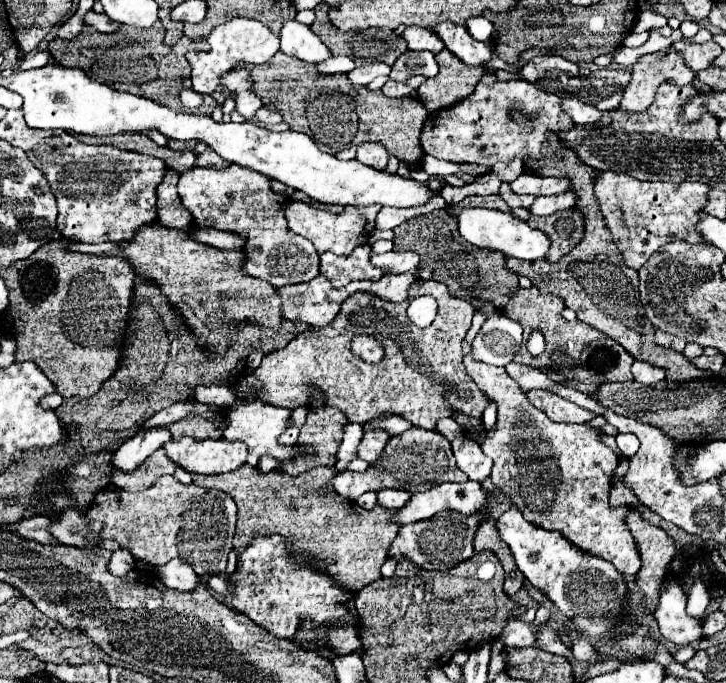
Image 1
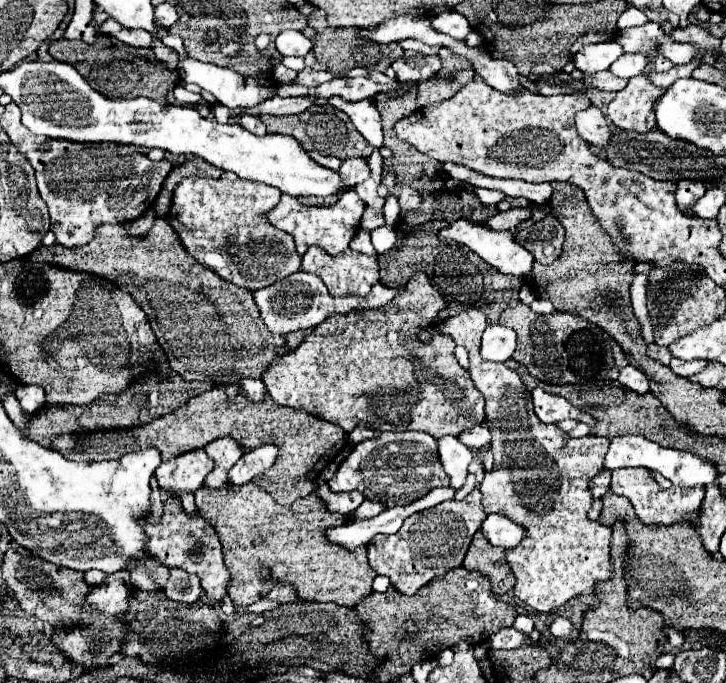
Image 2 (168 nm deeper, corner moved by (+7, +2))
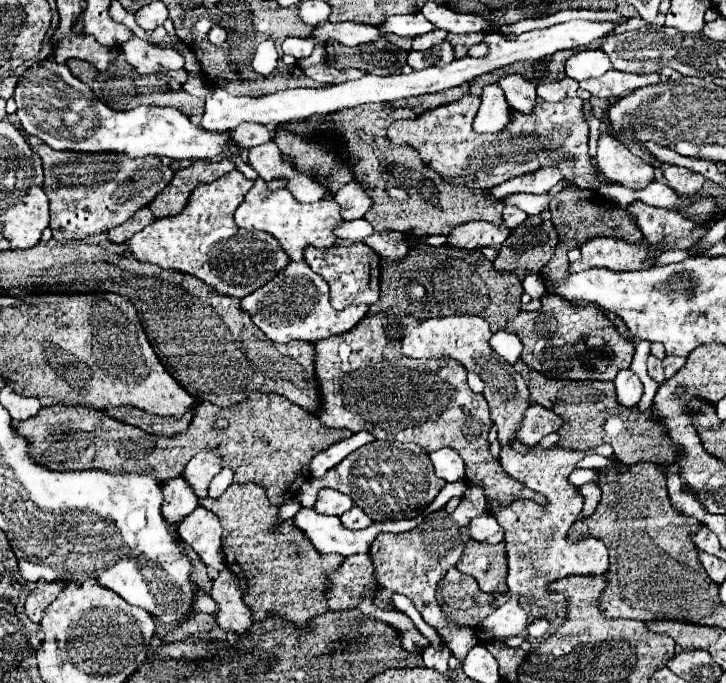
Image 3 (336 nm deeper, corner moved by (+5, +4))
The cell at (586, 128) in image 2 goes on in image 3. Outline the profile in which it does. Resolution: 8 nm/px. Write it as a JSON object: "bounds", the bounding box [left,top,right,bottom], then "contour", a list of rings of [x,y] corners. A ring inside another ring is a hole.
{"bounds":[597,133,655,191],"contour":[[[601,133],[599,137],[597,163],[609,183],[617,183],[637,191],[645,189],[651,181],[655,181],[655,165],[639,159],[607,133]]]}

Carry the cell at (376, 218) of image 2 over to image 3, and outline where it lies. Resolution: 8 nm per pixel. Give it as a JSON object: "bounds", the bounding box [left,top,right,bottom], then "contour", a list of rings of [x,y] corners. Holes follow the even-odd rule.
{"bounds":[333,181,371,221],"contour":[[[351,181],[343,189],[339,189],[339,193],[335,193],[333,199],[339,203],[341,215],[343,215],[345,221],[363,219],[363,215],[371,209],[371,199],[363,191],[359,181]]]}

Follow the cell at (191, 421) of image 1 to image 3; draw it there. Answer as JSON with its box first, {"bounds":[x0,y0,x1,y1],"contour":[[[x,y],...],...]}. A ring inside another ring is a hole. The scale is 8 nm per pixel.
{"bounds":[15,393,353,507],"contour":[[[253,393],[247,401],[233,405],[231,409],[223,409],[211,403],[199,403],[193,415],[193,421],[185,433],[179,437],[151,437],[149,433],[143,433],[141,429],[135,429],[133,425],[121,423],[109,415],[105,415],[99,409],[83,407],[83,405],[51,405],[43,407],[39,415],[21,421],[15,425],[15,431],[31,443],[31,457],[51,469],[51,471],[83,471],[83,469],[103,469],[109,473],[153,473],[159,483],[165,483],[169,479],[175,479],[183,473],[187,461],[195,457],[197,451],[211,449],[221,457],[221,467],[233,469],[233,481],[235,483],[257,483],[265,489],[267,499],[281,507],[285,501],[295,499],[299,493],[299,487],[311,479],[309,463],[311,459],[331,447],[337,441],[343,441],[351,437],[353,433],[347,429],[329,429],[325,427],[315,415],[307,413],[299,405],[287,401],[281,395],[267,395],[267,393]]]}

